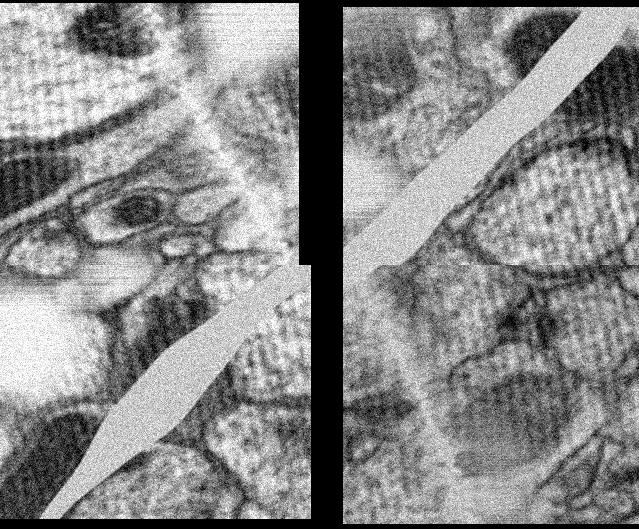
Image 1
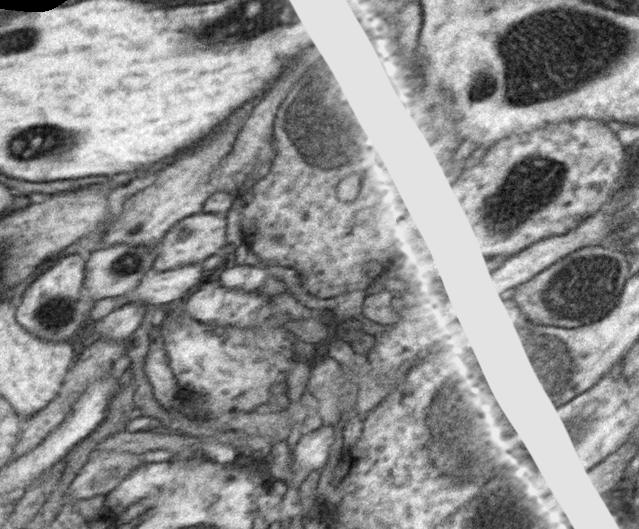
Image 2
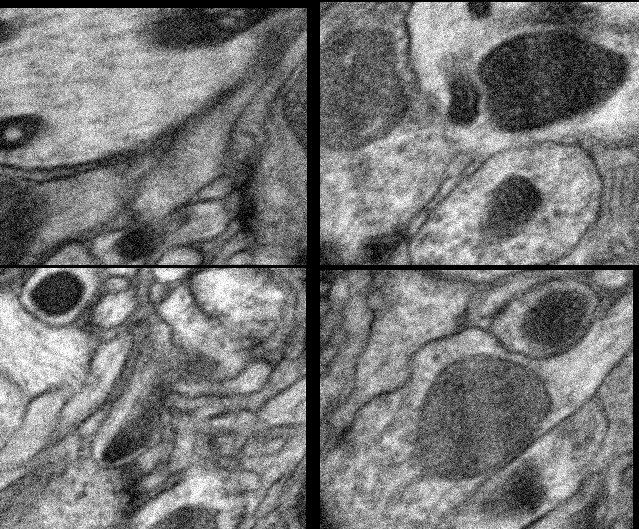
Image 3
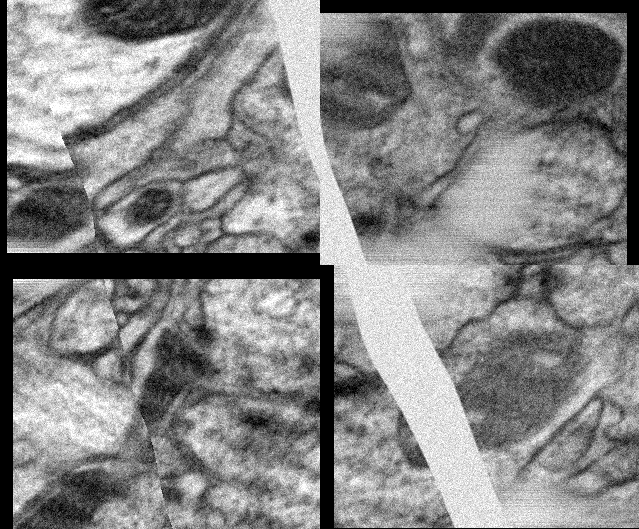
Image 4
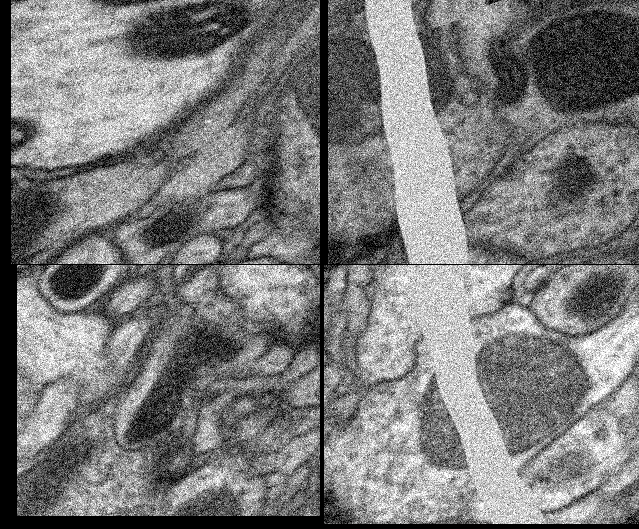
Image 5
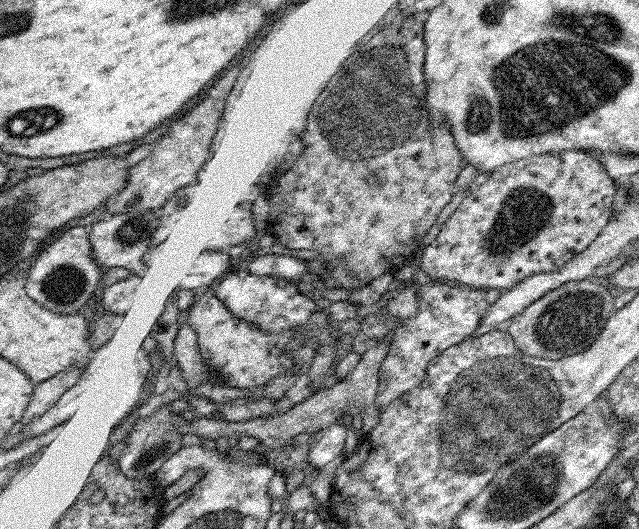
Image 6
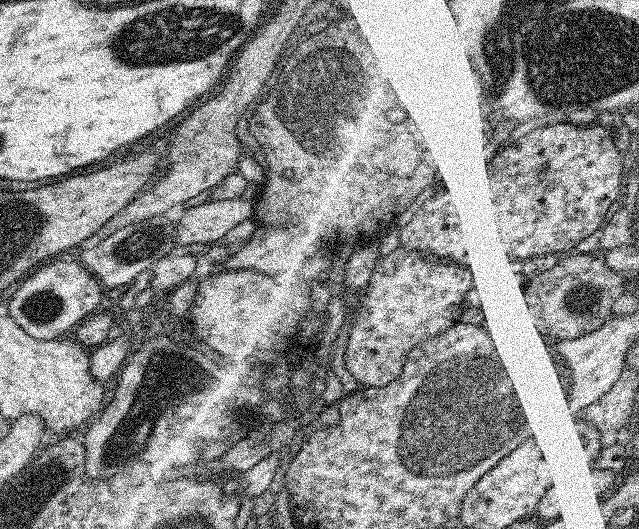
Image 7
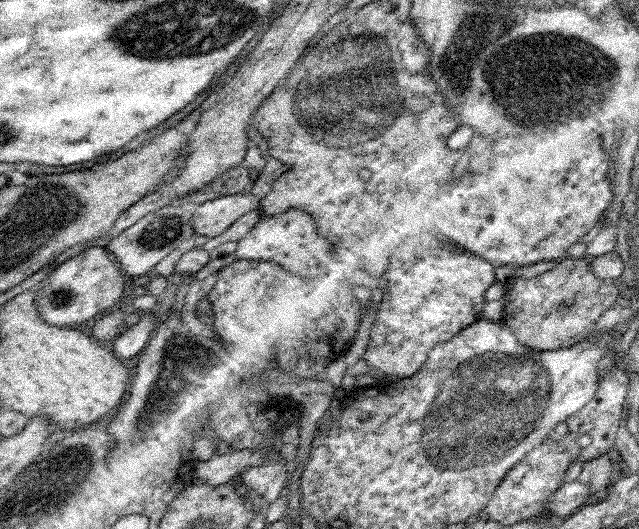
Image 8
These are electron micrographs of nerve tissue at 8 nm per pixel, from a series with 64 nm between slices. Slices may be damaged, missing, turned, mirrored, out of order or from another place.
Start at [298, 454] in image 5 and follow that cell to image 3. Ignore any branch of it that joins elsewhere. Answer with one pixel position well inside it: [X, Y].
[269, 468]

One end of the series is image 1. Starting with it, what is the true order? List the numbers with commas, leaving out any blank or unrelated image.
1, 4, 8, 7, 5, 3, 6, 2

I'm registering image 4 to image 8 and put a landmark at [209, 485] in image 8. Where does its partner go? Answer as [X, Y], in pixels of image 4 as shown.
[184, 498]

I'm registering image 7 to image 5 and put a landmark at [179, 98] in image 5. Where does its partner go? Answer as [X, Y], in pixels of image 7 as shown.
[177, 102]

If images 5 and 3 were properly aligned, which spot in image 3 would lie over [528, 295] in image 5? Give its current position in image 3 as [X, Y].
[486, 318]

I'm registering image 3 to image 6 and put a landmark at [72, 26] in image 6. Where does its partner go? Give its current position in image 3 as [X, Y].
[62, 35]

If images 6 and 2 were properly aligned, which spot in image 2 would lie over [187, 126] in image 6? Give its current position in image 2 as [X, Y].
[196, 157]

